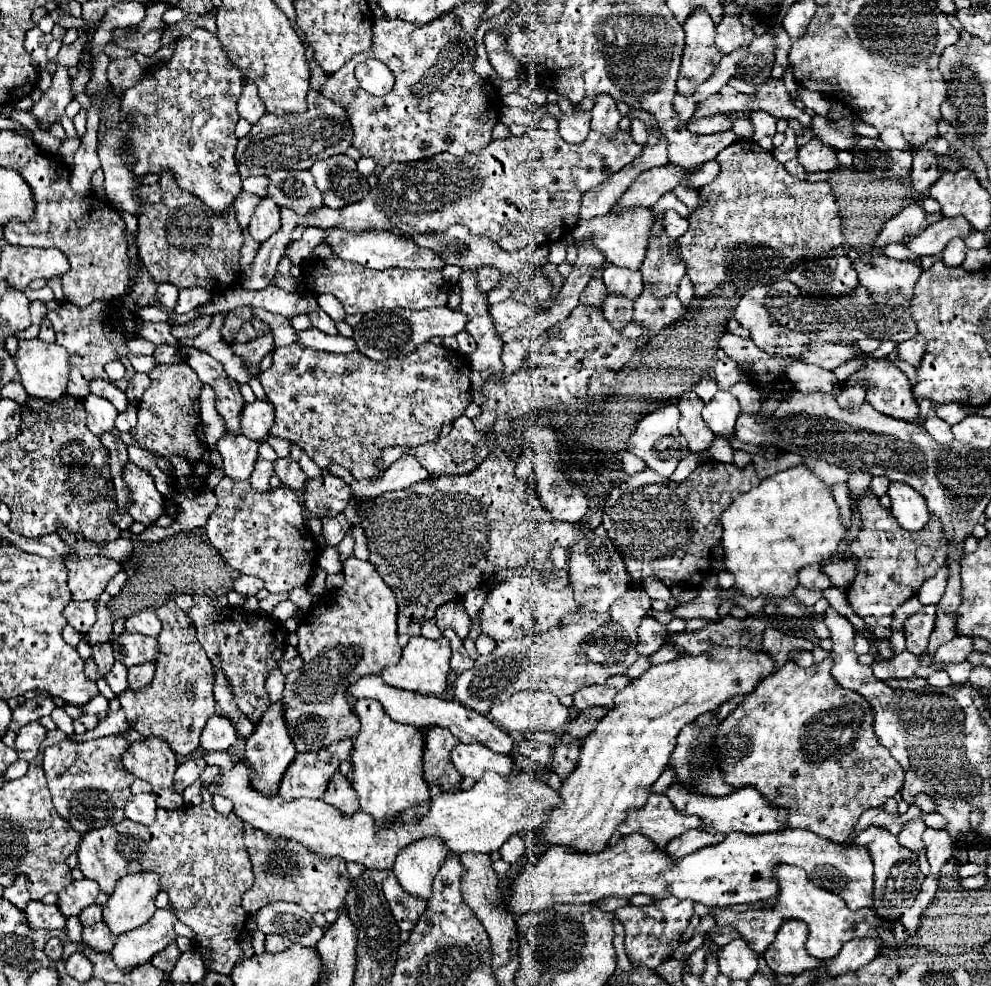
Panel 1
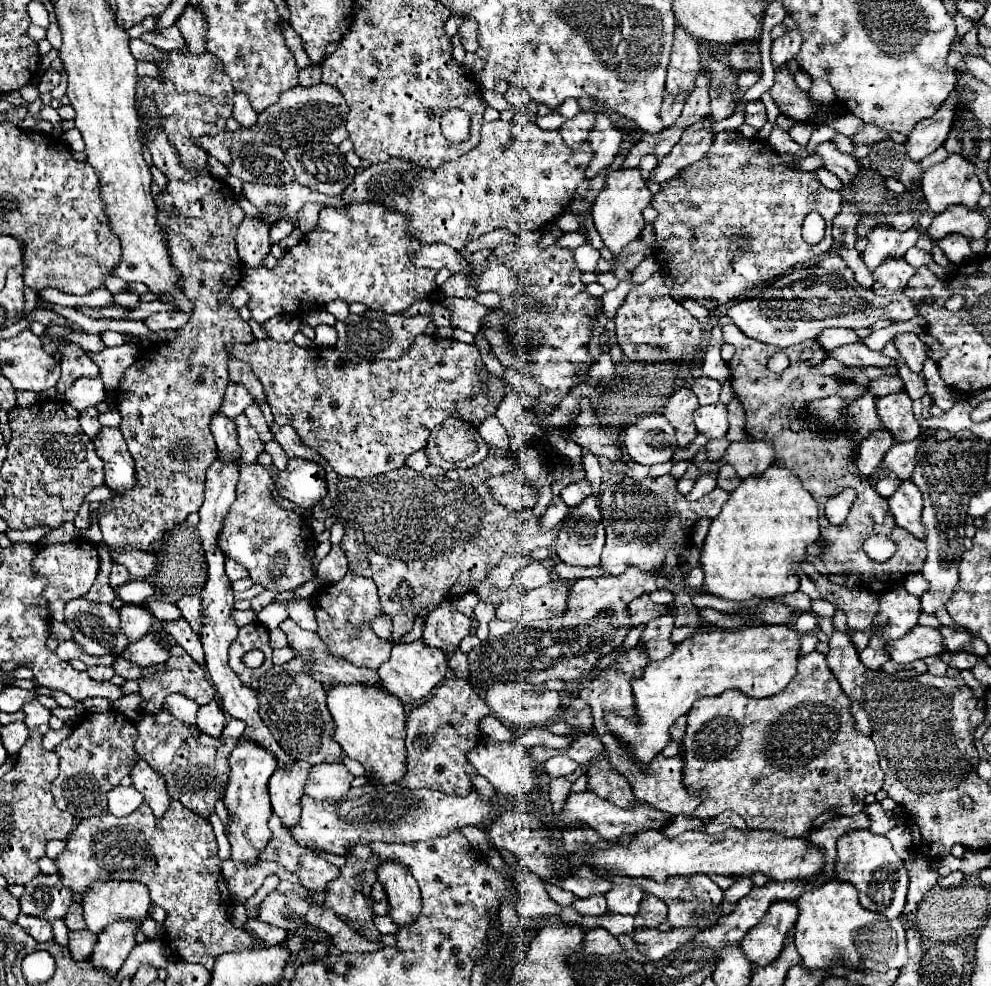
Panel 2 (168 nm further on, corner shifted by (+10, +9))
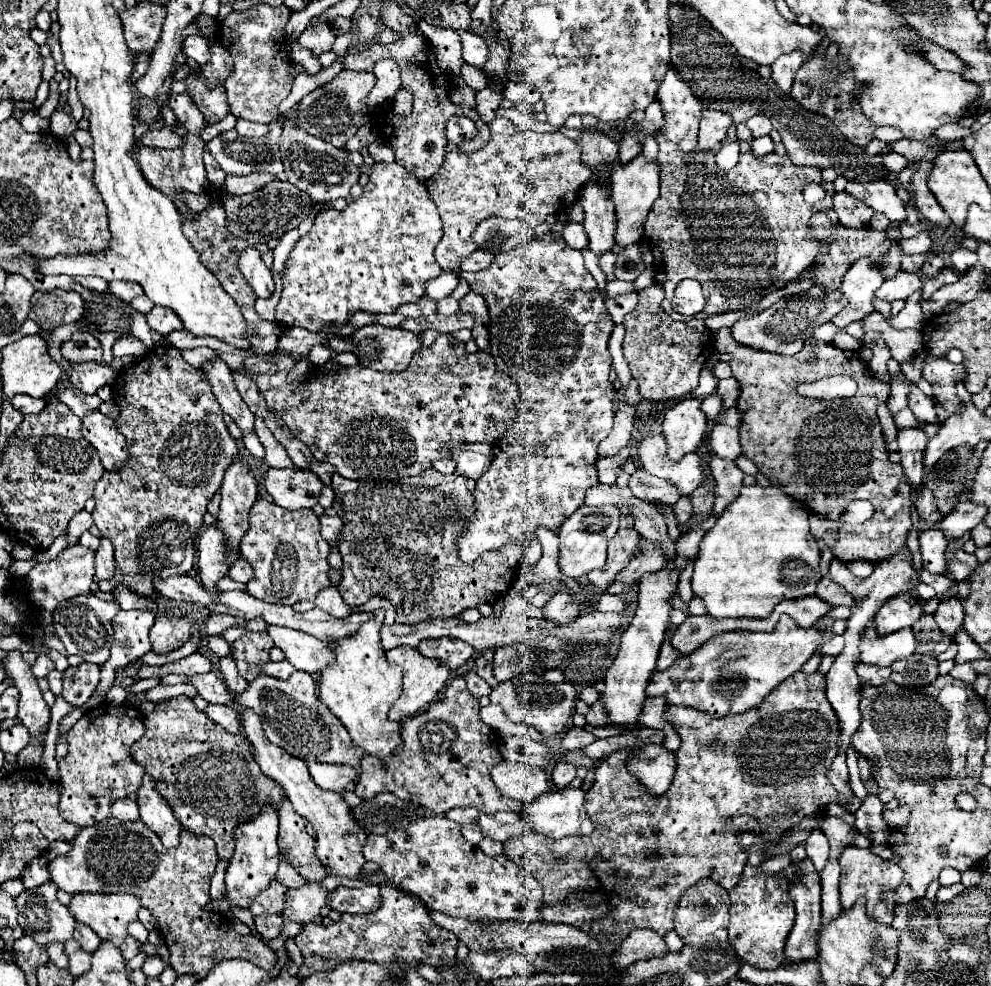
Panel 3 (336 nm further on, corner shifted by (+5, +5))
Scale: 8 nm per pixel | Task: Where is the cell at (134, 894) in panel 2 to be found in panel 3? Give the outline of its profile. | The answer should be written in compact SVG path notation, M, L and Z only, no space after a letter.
M79 893L69 903L73 917L89 925L103 941L113 941L117 947L127 937L127 925L137 921L141 899L137 895L103 895Z

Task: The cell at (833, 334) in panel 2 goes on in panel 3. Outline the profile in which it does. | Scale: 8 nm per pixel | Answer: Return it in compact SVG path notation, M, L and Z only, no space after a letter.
M825 323L821 327L815 327L813 331L813 337L815 339L821 339L821 341L827 341L827 343L833 343L833 337L839 333L839 329L833 325L833 323Z

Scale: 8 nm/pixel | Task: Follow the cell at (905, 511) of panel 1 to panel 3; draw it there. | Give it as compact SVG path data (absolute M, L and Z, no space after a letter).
M937 523L929 525L927 529L919 531L919 543L921 543L921 555L923 555L923 565L931 573L945 573L945 547L947 539L943 537L941 529L935 527Z

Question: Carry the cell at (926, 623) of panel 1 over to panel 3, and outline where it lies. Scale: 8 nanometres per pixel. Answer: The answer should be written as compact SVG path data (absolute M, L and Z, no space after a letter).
M899 593L897 597L891 597L875 617L877 635L885 637L897 629L913 627L913 623L923 615L921 605L911 597L909 593Z

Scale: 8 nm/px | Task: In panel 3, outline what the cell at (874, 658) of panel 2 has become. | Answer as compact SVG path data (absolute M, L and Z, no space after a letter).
M857 665L857 675L861 683L869 685L883 685L889 681L891 667L877 667L877 665Z

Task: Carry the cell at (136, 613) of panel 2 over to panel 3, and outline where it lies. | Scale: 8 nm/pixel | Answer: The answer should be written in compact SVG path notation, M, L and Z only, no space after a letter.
M119 611L119 613L117 613L117 617L115 617L115 621L113 621L113 625L115 625L115 643L113 643L113 647L110 649L109 659L100 668L100 682L86 704L75 708L67 717L62 719L59 737L61 737L63 733L68 733L69 729L71 729L89 709L105 702L107 693L113 686L113 681L116 676L115 673L119 667L129 665L129 663L135 661L137 657L141 657L141 655L145 655L147 651L151 651L149 631L151 631L151 627L153 627L153 621L155 621L155 615L149 613L149 611Z

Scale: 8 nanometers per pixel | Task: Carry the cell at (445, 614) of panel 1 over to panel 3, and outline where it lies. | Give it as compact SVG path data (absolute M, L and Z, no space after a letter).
M441 637L441 639L427 639L417 647L425 657L439 659L443 665L449 669L461 667L471 655L473 647L461 639L451 639L451 637Z

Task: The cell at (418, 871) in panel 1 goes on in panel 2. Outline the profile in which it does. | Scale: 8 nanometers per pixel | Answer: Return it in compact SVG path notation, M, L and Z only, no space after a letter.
M390 861L380 865L376 873L388 895L388 915L392 917L392 921L398 927L412 925L412 921L416 921L420 913L420 889L416 885L416 879L408 873L408 869L392 865Z

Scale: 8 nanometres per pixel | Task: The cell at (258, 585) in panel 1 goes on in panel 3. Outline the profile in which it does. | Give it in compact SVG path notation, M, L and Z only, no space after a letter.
M239 557L239 559L235 561L235 565L231 567L231 571L229 571L229 577L231 577L233 581L247 583L247 581L253 577L253 569L251 569L251 565L249 565L243 557Z

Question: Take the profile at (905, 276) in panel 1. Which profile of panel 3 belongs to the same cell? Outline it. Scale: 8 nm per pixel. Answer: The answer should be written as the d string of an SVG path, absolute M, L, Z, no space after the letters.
M899 271L895 277L887 279L879 289L877 289L877 297L885 299L885 301L895 301L895 299L907 299L909 295L913 295L915 291L921 291L923 283L919 279L917 273L911 271Z

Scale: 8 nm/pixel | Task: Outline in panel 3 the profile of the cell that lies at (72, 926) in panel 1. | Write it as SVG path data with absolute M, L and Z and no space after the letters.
M53 941L53 945L47 947L47 953L49 953L49 959L51 959L57 967L67 967L69 957L67 957L67 953L65 953L65 943L63 943L63 941Z

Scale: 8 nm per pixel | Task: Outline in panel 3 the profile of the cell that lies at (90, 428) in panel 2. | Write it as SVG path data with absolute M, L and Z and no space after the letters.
M65 387L59 395L59 401L65 403L79 419L83 419L85 413L97 411L97 407L101 405L101 399L97 395L83 395L73 387Z

